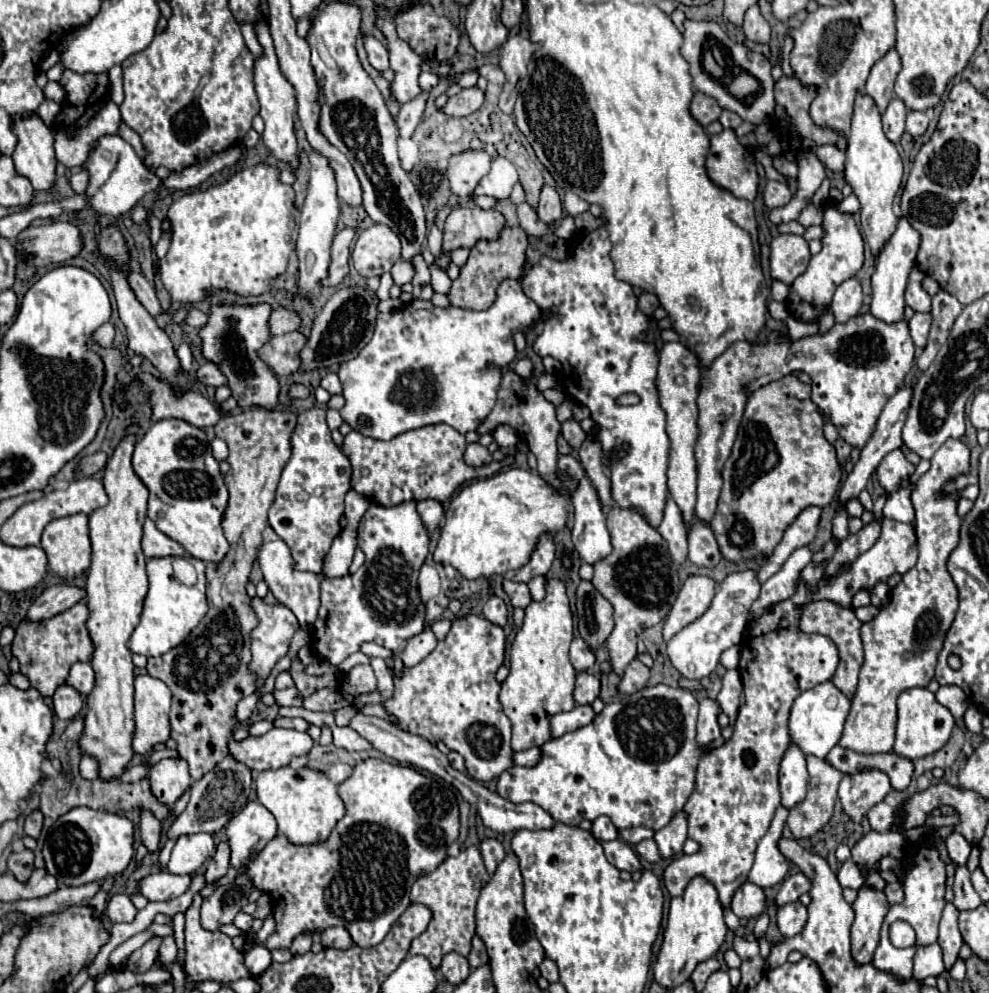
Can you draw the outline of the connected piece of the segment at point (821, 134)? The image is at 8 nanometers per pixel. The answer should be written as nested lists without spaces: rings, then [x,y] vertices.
[[[783,75],[779,81],[775,81],[775,103],[785,109],[785,113],[791,117],[795,133],[803,139],[813,141],[815,145],[835,144],[842,151],[846,150],[847,139],[813,123],[809,115],[811,101],[817,97],[817,87],[803,85],[797,75]]]

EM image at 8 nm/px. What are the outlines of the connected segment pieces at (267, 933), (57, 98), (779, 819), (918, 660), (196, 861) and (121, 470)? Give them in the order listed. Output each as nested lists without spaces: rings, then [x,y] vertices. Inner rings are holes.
[[[269,913],[267,919],[265,919],[265,923],[263,923],[263,927],[255,933],[255,941],[265,943],[273,933],[275,933],[275,917],[273,917],[273,913]]]
[[[47,81],[43,93],[45,93],[47,99],[53,99],[55,103],[61,103],[63,101],[63,89],[55,81]]]
[[[779,805],[767,835],[759,841],[757,851],[755,851],[755,863],[749,871],[749,881],[763,889],[781,883],[787,875],[787,861],[781,855],[781,851],[777,849],[777,839],[781,837],[787,815],[789,815],[787,807]]]
[[[947,439],[931,457],[931,467],[919,477],[911,491],[915,509],[915,533],[919,559],[901,583],[891,591],[891,601],[871,623],[863,623],[861,641],[865,661],[859,673],[859,685],[845,721],[841,747],[857,753],[889,753],[897,729],[897,697],[909,687],[927,687],[933,679],[937,655],[959,607],[959,591],[947,571],[947,559],[959,545],[961,517],[957,503],[961,491],[945,493],[945,483],[959,475],[969,475],[969,447],[961,439]]]
[[[209,833],[181,835],[173,847],[167,869],[175,875],[193,875],[213,853],[215,843]]]
[[[129,425],[125,439],[117,445],[111,459],[107,461],[103,485],[109,495],[109,503],[89,515],[89,535],[91,535],[93,555],[91,555],[91,567],[87,573],[85,587],[87,587],[87,605],[91,611],[91,615],[87,619],[87,629],[95,643],[95,653],[91,659],[91,667],[95,671],[95,689],[91,691],[91,695],[87,699],[89,711],[85,717],[85,731],[81,735],[79,745],[81,745],[83,753],[89,753],[99,761],[99,765],[101,765],[99,775],[103,779],[113,779],[113,777],[121,775],[125,771],[125,765],[133,757],[131,731],[133,731],[133,679],[135,679],[133,669],[135,669],[135,665],[131,661],[131,651],[127,649],[127,641],[139,623],[139,615],[143,609],[143,597],[147,593],[145,555],[141,551],[141,527],[147,517],[145,513],[147,513],[147,499],[149,499],[149,489],[137,477],[137,473],[133,471],[133,465],[131,465],[133,449],[137,443],[137,431],[139,431],[139,425]]]

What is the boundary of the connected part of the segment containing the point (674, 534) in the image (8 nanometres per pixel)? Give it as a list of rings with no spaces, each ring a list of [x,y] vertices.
[[[671,495],[667,497],[663,521],[657,527],[657,531],[669,543],[669,551],[671,551],[671,557],[675,559],[675,563],[683,563],[687,559],[687,525],[683,521],[681,509],[677,507],[677,503],[673,501]]]

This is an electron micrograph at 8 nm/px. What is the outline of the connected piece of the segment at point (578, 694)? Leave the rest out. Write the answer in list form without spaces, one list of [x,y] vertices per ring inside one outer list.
[[[579,673],[577,675],[577,685],[575,685],[575,701],[579,705],[591,705],[601,693],[601,683],[595,675],[591,673]]]

